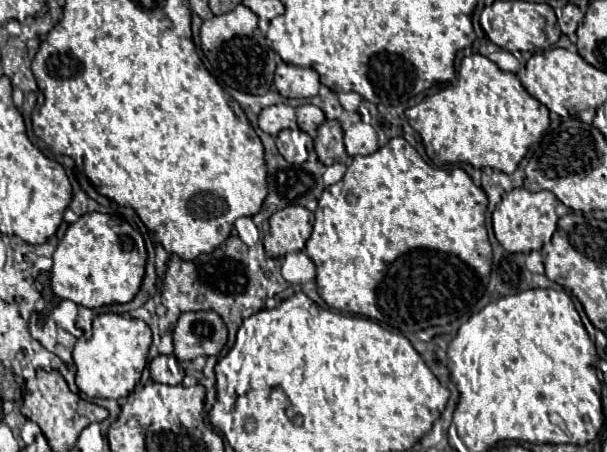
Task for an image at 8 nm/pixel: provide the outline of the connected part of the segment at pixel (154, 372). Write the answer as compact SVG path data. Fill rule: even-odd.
M158 355L156 359L152 359L152 363L150 363L150 377L154 381L158 381L158 383L164 383L164 385L176 385L176 379L172 377L164 355Z

